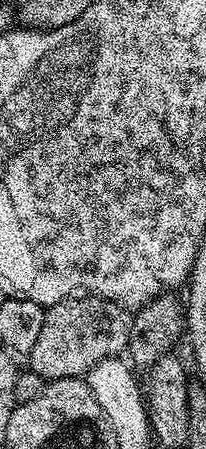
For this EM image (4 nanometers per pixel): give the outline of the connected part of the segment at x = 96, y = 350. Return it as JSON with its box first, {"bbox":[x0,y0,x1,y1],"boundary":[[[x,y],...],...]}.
{"bbox":[26,295,130,382],"boundary":[[[77,295],[57,305],[47,306],[42,323],[42,331],[34,347],[26,354],[28,365],[44,377],[45,382],[57,381],[63,377],[84,377],[90,370],[107,357],[120,357],[128,348],[128,330],[130,328],[129,310],[123,309],[118,303],[107,301],[105,297]]]}

